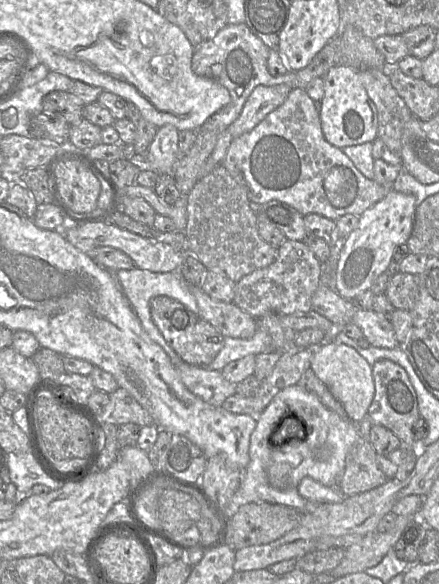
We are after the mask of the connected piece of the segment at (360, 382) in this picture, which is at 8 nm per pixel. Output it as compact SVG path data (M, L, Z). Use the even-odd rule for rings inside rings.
M326 341L314 349L311 368L343 405L350 420L359 423L368 415L375 394L372 366L355 348L334 341Z

